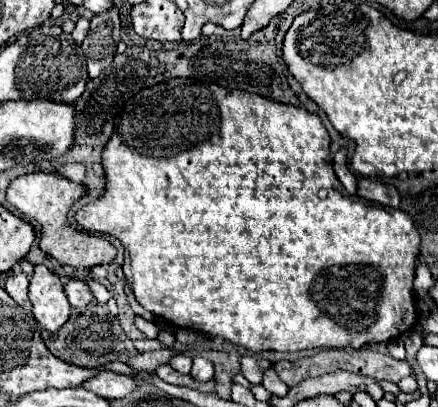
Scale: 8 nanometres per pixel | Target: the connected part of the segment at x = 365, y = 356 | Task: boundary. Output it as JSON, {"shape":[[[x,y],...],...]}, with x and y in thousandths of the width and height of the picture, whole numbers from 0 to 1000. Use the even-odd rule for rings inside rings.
{"shape":[[[728,860],[719,875],[687,880],[678,889],[642,885],[623,904],[628,904],[632,924],[660,953],[678,948],[687,934],[696,934],[705,924],[733,924],[733,919],[756,914],[756,909],[797,909],[797,914],[815,914],[824,924],[842,924],[852,934],[888,934],[888,939],[911,939],[916,929],[943,919],[943,909],[938,909],[929,885],[902,885],[888,870],[870,870],[870,865],[852,865],[852,860]]]}

